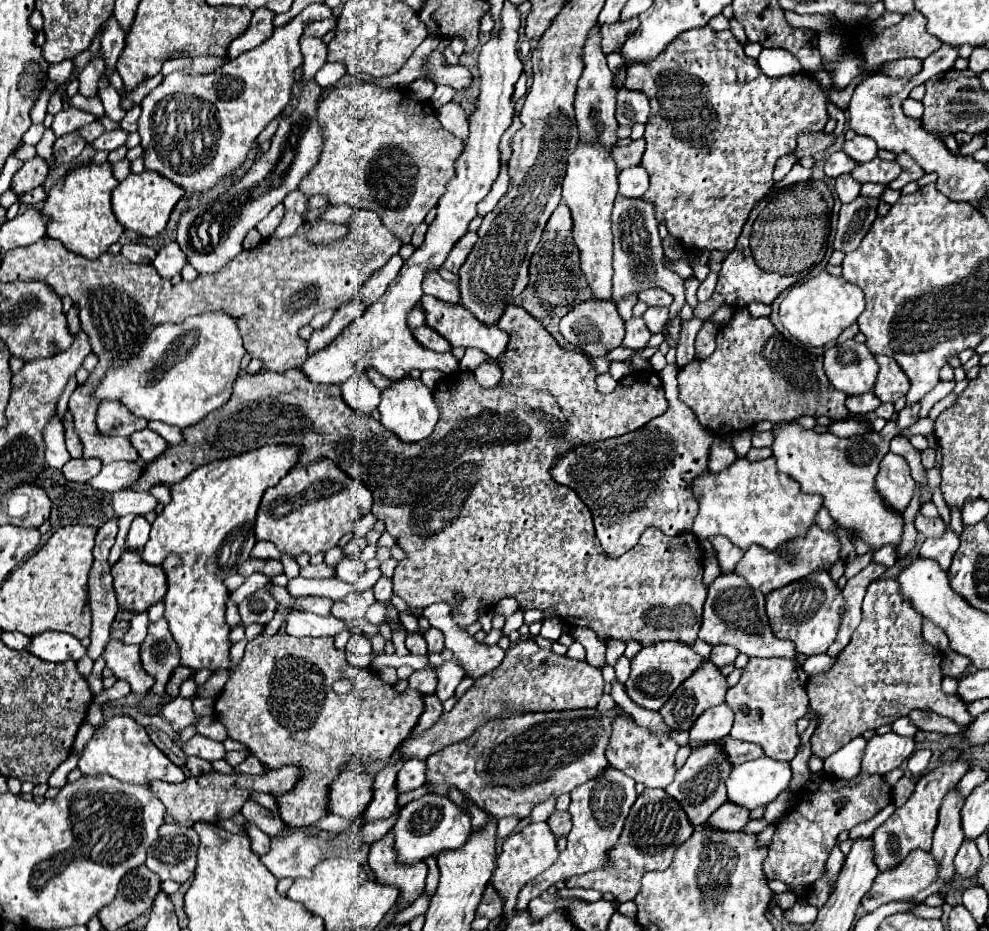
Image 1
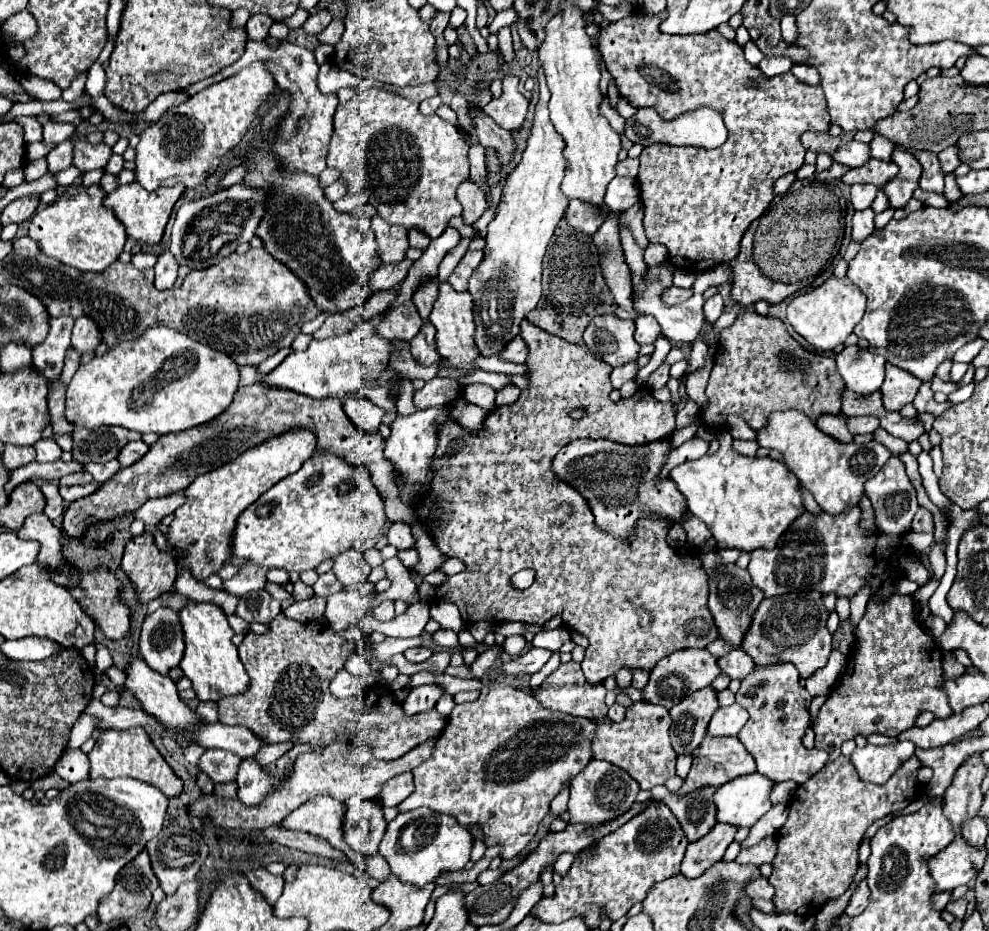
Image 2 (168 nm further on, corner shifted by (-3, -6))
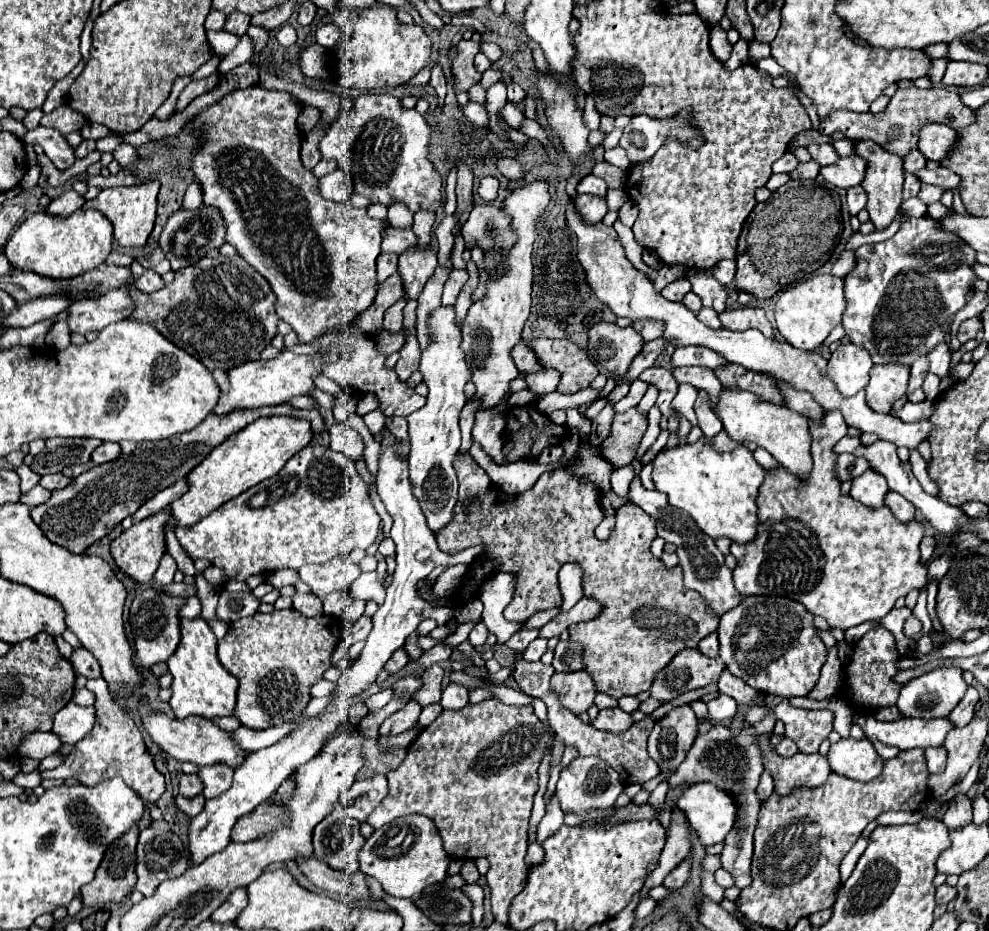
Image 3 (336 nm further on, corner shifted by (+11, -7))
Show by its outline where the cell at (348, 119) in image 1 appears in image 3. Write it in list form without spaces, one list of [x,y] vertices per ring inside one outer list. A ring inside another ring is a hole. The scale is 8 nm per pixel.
[[[364,93],[354,99],[354,107],[348,111],[348,115],[334,121],[332,127],[326,131],[324,139],[320,141],[320,155],[326,161],[336,161],[338,169],[342,169],[354,179],[354,193],[368,197],[370,203],[382,203],[388,207],[390,203],[400,201],[412,213],[416,211],[436,213],[438,207],[442,205],[442,175],[428,159],[430,155],[428,147],[430,127],[424,115],[420,115],[416,109],[404,109],[400,105],[400,99],[394,95]]]

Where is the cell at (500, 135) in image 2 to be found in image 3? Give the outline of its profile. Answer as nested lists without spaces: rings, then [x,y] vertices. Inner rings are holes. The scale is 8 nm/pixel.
[[[500,155],[500,157],[494,159],[494,165],[496,165],[498,171],[500,171],[504,177],[508,177],[508,179],[520,179],[520,177],[522,177],[522,169],[520,169],[520,165],[516,163],[516,159],[512,159],[512,157]]]

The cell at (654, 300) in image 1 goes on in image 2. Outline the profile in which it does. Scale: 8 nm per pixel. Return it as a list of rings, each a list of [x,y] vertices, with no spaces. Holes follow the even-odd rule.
[[[672,286],[672,288],[666,290],[666,294],[664,294],[664,302],[666,302],[666,304],[678,304],[678,302],[688,300],[692,294],[694,294],[692,290],[684,290],[684,288]]]

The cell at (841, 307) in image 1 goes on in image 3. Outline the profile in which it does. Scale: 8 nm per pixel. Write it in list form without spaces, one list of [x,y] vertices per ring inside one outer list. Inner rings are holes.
[[[814,275],[804,283],[786,289],[776,301],[776,327],[784,335],[784,339],[796,347],[814,351],[818,349],[830,331],[840,325],[842,315],[846,311],[846,297],[844,297],[844,283],[840,277],[834,275]]]

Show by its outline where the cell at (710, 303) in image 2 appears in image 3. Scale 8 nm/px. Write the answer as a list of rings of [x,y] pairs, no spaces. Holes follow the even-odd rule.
[[[702,307],[700,313],[696,315],[698,321],[702,321],[704,325],[712,327],[712,329],[720,329],[720,321],[718,321],[718,313],[714,309],[708,309],[708,307]]]

